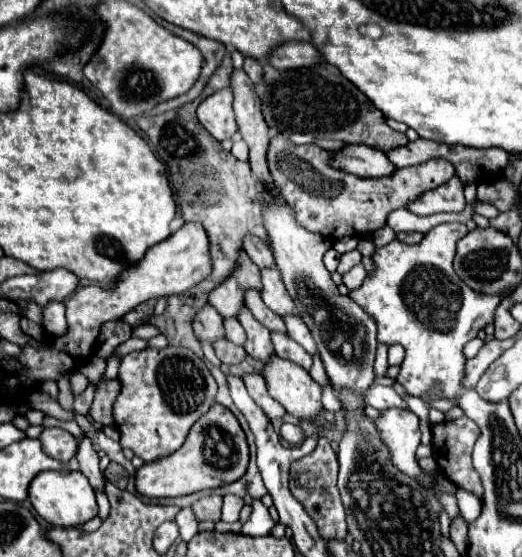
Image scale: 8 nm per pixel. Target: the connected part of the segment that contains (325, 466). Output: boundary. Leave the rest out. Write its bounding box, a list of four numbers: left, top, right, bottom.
[290,437,346,541]

